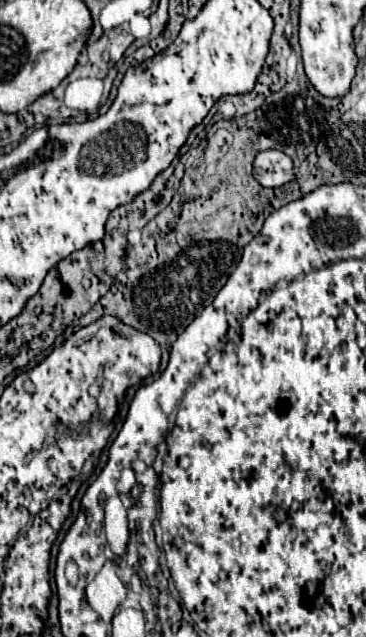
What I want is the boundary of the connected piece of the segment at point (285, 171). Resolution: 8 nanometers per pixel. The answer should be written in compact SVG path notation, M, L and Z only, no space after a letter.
M263 150L253 160L253 176L267 188L283 186L293 180L293 162L281 150Z

